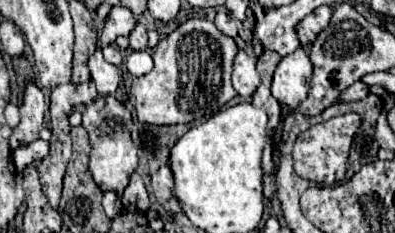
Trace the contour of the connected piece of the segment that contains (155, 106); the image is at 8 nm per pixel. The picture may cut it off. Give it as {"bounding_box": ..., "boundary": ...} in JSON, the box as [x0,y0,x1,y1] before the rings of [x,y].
{"bounding_box":[133,19,237,125],"boundary":[[[187,19],[153,51],[155,67],[133,81],[137,119],[147,125],[175,125],[205,121],[237,95],[231,85],[231,67],[237,43],[207,19]]]}

